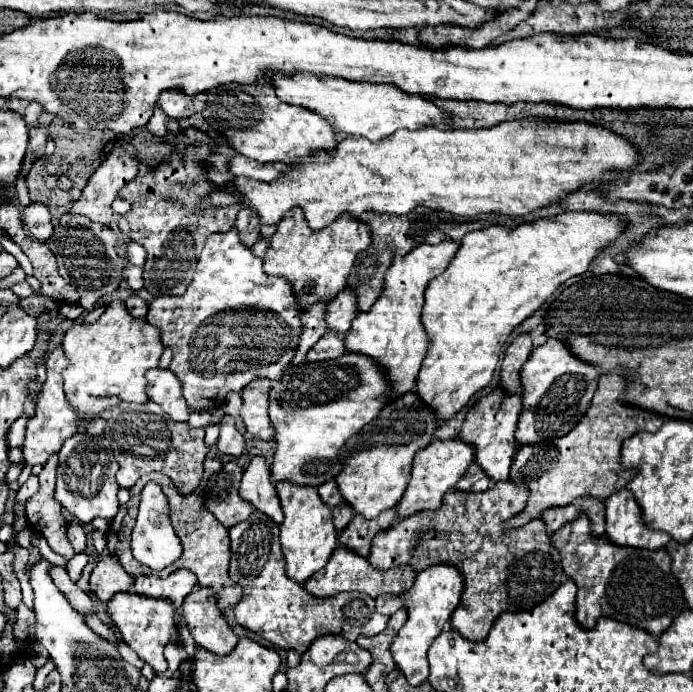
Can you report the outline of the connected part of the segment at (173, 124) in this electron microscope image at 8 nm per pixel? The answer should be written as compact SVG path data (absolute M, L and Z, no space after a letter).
M157 105L155 111L153 111L153 117L151 117L149 123L147 123L147 129L149 129L153 135L163 137L165 131L175 131L175 133L177 133L177 131L181 129L181 121L169 119L167 115L163 115L163 109Z

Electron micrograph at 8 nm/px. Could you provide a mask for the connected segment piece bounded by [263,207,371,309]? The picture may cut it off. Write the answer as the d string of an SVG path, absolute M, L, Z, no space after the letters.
M293 207L287 215L283 215L283 219L277 225L277 233L271 237L271 245L263 257L263 269L269 275L283 275L283 277L291 279L295 293L299 293L299 307L307 309L309 305L313 305L317 301L331 301L329 297L335 297L339 291L345 289L349 271L351 271L357 255L361 251L365 251L369 245L371 245L371 231L369 231L369 227L365 227L365 223L361 219L351 219L351 215L339 215L339 219L335 219L329 227L315 231L307 225L303 209Z

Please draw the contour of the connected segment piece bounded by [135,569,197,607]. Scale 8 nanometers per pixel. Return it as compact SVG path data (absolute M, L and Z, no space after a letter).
M177 569L165 579L159 579L159 577L153 577L153 575L135 579L135 591L139 595L167 597L175 603L175 607L179 607L183 603L183 599L193 591L195 585L197 585L197 579L187 569Z

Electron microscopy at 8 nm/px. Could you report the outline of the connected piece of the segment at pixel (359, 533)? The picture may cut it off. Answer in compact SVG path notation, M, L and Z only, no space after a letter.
M387 509L377 519L371 519L371 521L363 519L363 515L355 515L351 519L351 523L339 533L339 541L341 541L341 545L351 547L355 553L367 557L373 537L379 531L391 527L391 523L395 523L395 517L397 517L395 509Z

